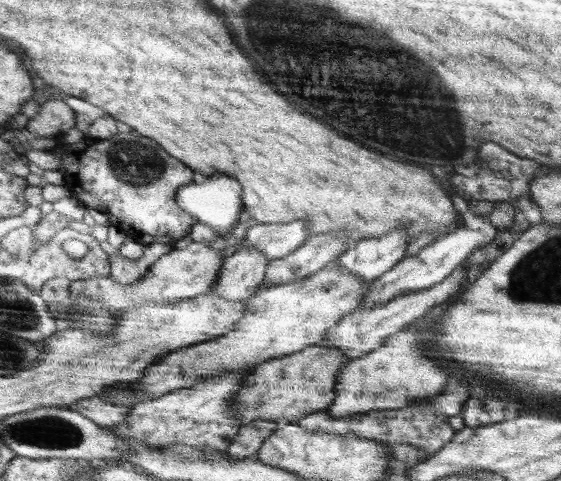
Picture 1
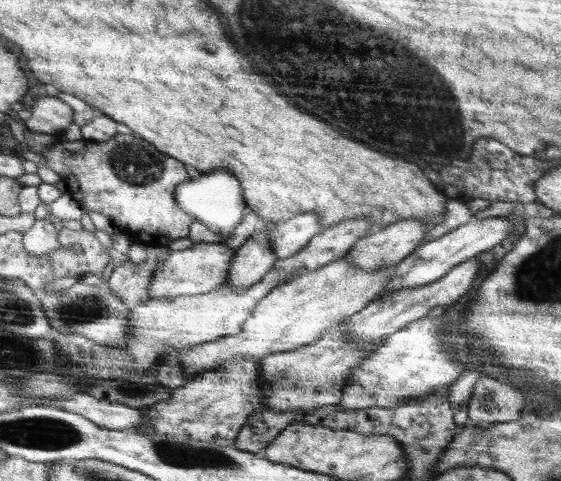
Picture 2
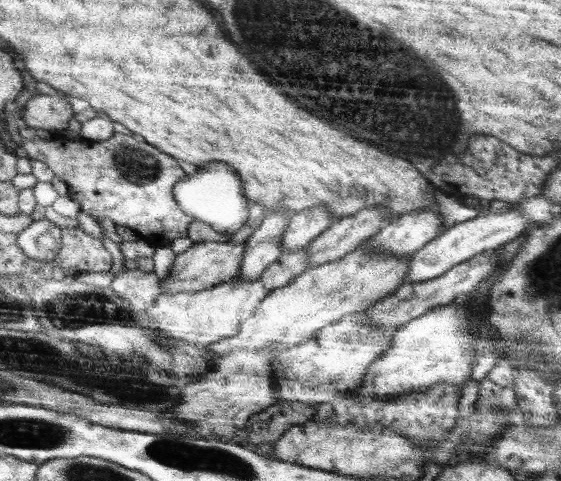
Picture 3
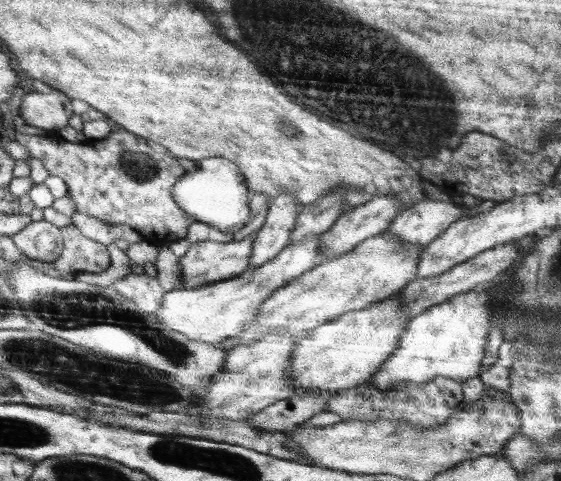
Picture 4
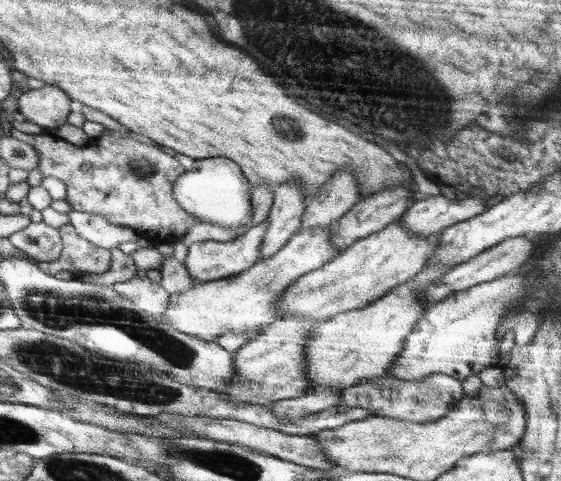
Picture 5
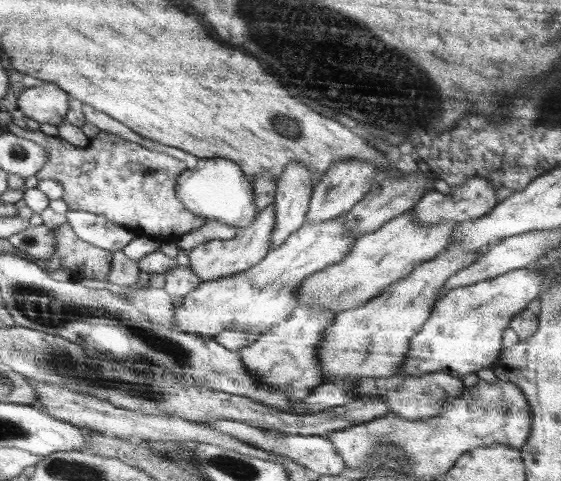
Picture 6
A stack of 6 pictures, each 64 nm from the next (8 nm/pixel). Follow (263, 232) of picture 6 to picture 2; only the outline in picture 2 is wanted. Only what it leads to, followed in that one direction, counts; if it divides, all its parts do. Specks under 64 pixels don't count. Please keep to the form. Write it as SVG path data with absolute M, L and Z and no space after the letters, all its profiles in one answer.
M196 243L191 248L172 251L154 272L154 280L147 288L147 298L174 298L176 296L196 296L212 292L226 282L237 250L218 243Z

